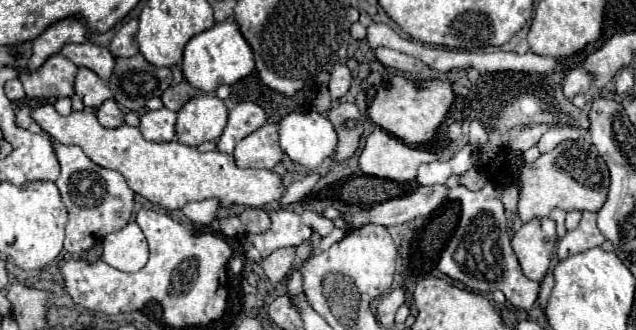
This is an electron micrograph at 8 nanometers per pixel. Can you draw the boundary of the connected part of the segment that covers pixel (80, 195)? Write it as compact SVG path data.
M50 137L50 141L54 145L54 153L62 169L56 187L70 213L66 223L64 249L68 253L82 253L88 251L94 243L102 241L108 233L122 229L130 221L130 209L134 207L134 191L126 185L124 177L118 171L96 165L88 155L84 155L80 147L62 145L54 137Z

